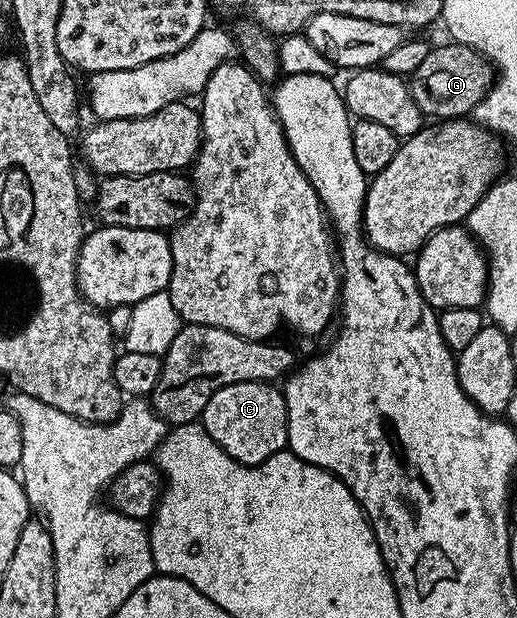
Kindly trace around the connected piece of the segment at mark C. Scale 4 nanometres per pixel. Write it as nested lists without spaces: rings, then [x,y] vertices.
[[[232,383],[219,389],[219,393],[207,401],[199,420],[209,434],[208,442],[248,467],[286,450],[289,442],[287,405],[284,394],[275,388],[273,383]]]

